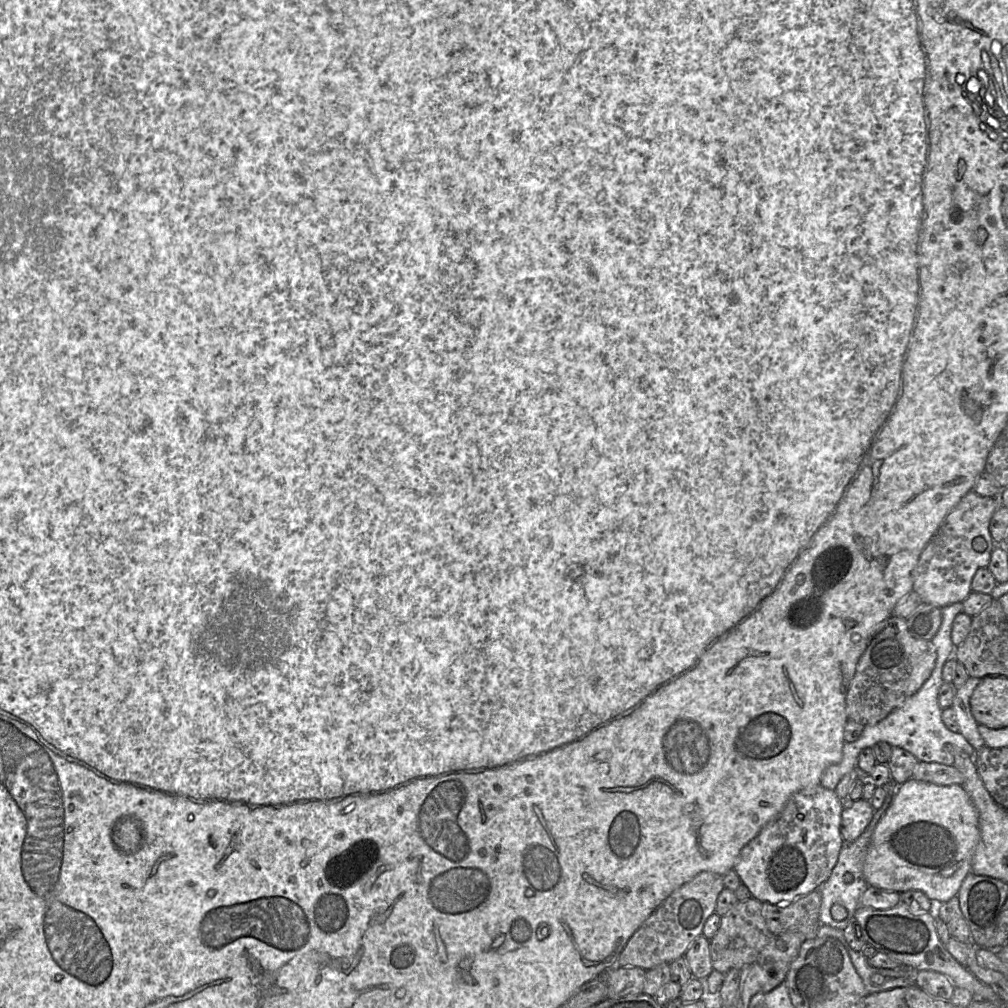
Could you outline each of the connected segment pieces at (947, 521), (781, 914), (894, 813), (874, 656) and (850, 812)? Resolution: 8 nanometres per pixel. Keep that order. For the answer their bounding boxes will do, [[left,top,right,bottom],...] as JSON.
[[913,490,999,608],[762,890,821,939],[864,779,979,902],[846,616,937,724],[840,799,874,843]]

